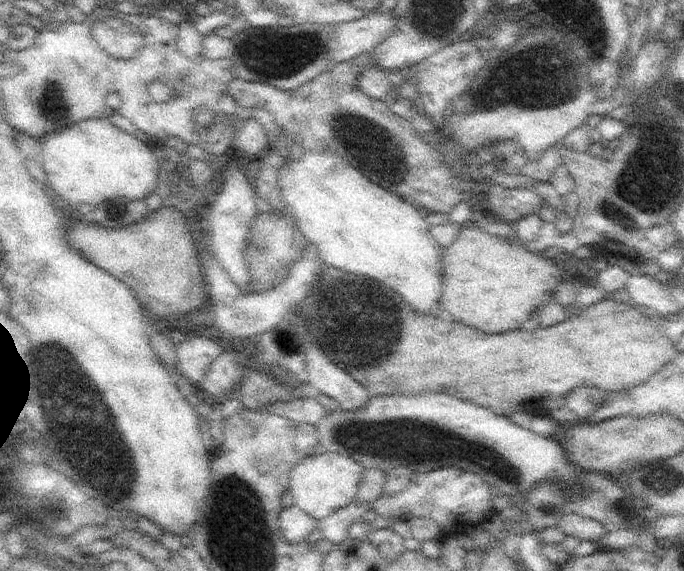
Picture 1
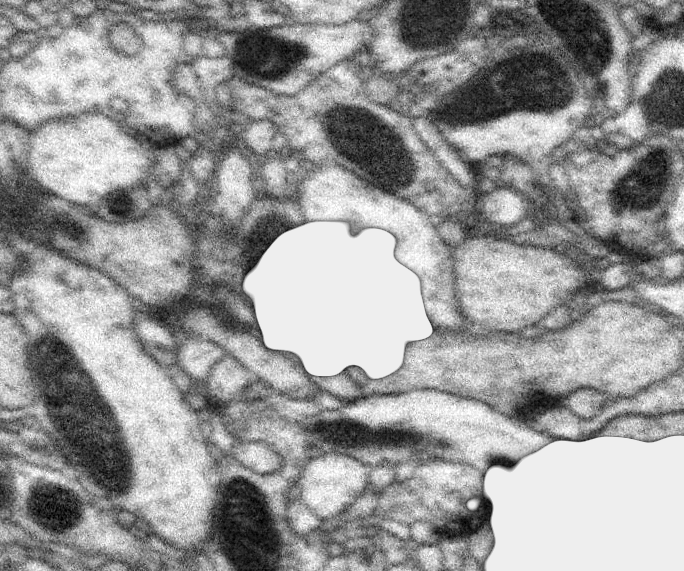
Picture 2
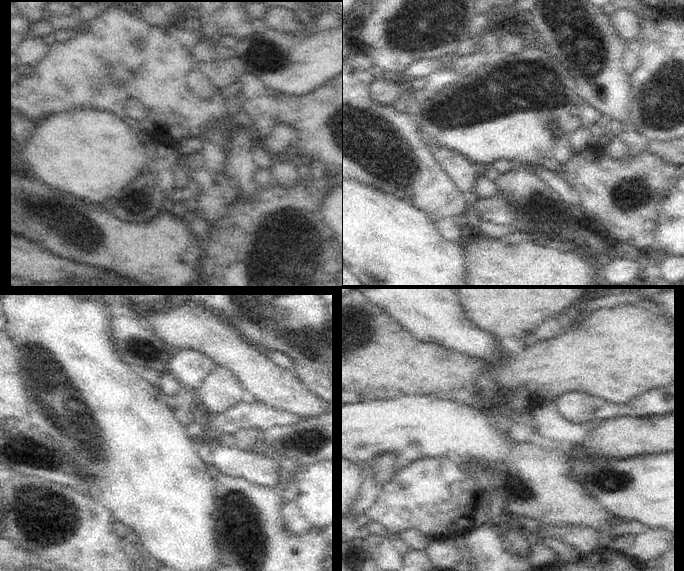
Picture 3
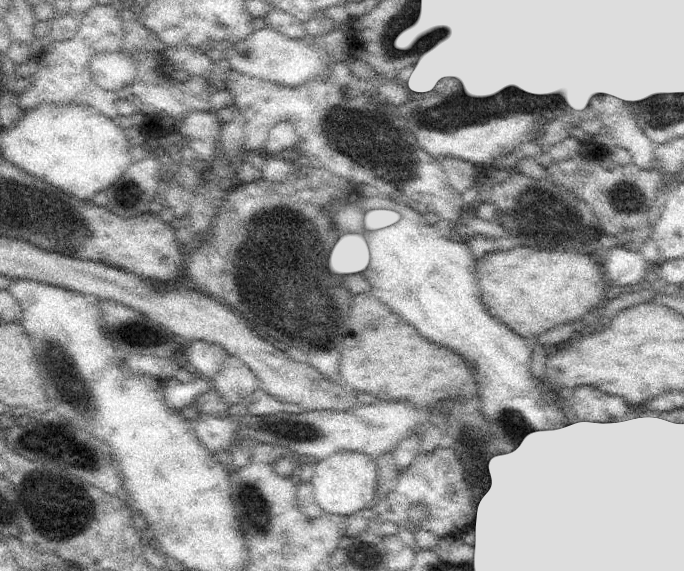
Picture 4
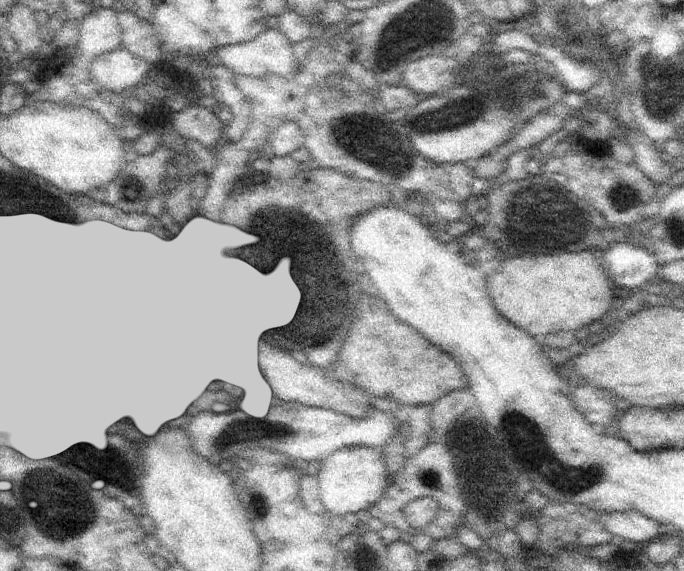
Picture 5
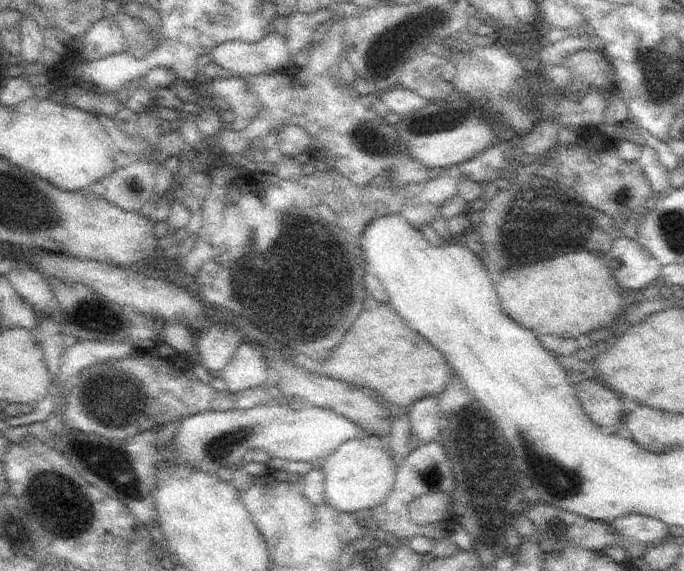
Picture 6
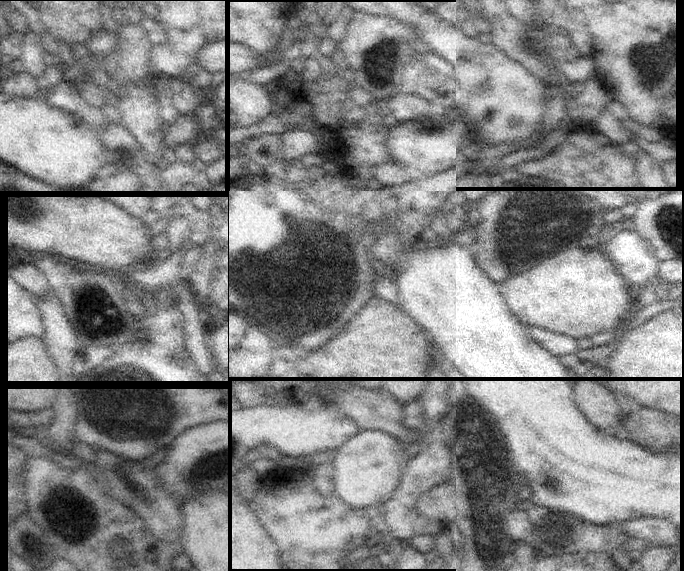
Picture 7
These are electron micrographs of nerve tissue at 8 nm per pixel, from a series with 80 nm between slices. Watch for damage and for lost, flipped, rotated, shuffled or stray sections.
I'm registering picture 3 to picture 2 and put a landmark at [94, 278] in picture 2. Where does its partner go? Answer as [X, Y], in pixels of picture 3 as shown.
[105, 280]

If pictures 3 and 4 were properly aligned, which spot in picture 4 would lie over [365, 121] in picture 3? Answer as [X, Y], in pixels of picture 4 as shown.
[365, 122]

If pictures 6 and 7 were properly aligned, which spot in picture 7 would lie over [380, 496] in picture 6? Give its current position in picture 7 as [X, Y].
[384, 493]

